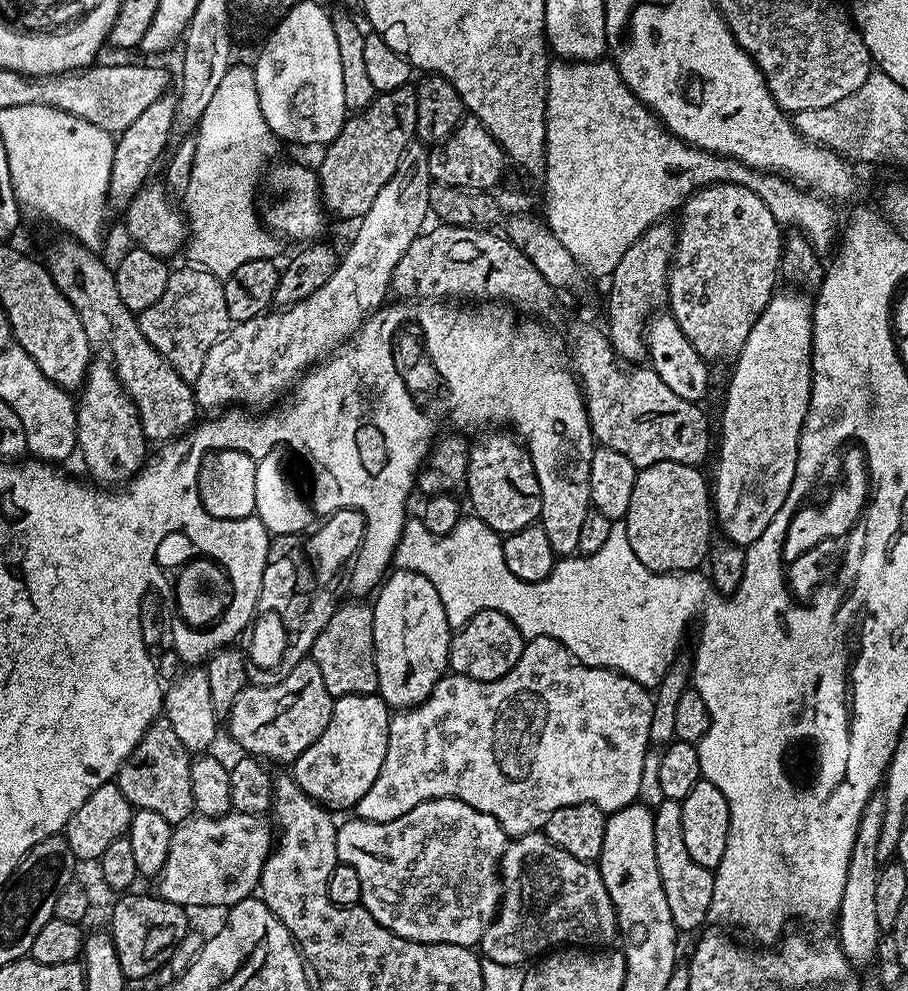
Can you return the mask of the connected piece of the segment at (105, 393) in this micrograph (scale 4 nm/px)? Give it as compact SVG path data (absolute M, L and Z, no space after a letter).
M93 359L78 399L75 401L77 414L77 445L79 455L84 455L84 464L93 481L100 486L120 486L132 479L146 459L144 444L146 437L140 425L136 404L128 390L121 386L116 369L107 359Z

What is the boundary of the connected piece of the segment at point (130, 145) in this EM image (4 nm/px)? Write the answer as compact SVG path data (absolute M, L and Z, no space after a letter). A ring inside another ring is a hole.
M172 94L162 95L156 102L151 103L142 111L130 126L115 137L114 158L110 162L110 184L108 186L109 209L127 209L128 203L146 186L148 175L156 164L160 155L165 155L169 147L168 140L172 136L174 114L176 113L176 96ZM164 147L165 152L164 152ZM164 152L164 153L163 153Z

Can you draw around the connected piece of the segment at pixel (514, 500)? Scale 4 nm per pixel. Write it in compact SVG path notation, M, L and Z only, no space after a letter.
M492 430L488 432L476 445L467 449L468 453L468 482L466 493L472 503L471 511L486 526L490 526L495 532L507 534L528 528L540 520L542 510L542 490L538 486L538 474L532 465L532 459L527 448L515 435L507 436L504 430Z

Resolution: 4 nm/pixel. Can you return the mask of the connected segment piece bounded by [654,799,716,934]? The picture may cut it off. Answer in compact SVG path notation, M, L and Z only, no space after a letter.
M665 800L659 801L660 805L655 805L654 808L654 854L658 858L658 874L662 878L662 890L666 890L666 903L670 906L670 918L674 922L677 933L684 934L684 932L692 932L695 928L703 929L709 923L708 915L712 909L714 902L714 878L716 877L715 871L706 866L698 866L698 862L694 862L694 858L690 858L690 850L686 850L686 838L682 838L682 806L679 800Z

